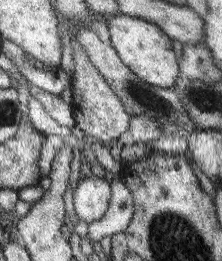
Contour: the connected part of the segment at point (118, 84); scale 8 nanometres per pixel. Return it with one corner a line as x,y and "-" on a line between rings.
83,28
77,34
74,34
74,40
82,46
92,66
95,66
98,74
108,83
112,92
119,98
126,114
129,114
131,117
136,115
147,116
160,127
161,134
164,134
164,136
179,134
185,138
188,133
200,130
197,124
190,120
190,116
186,114
186,108
178,100
178,96
174,94
172,88
170,90
167,88
154,88
154,86
150,86
150,84
140,80
124,66
115,50
112,49
112,46
107,46
100,42
94,31

